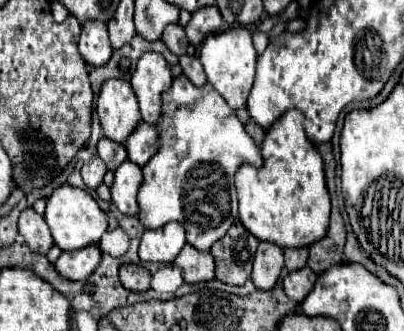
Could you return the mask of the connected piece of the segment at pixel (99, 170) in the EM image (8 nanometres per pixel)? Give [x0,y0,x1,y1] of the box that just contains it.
[81,157,107,189]

